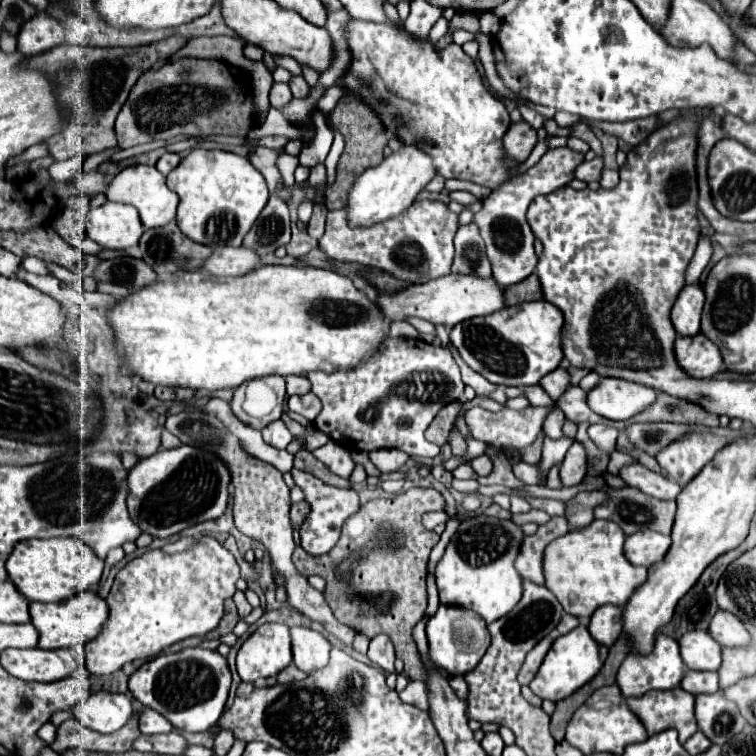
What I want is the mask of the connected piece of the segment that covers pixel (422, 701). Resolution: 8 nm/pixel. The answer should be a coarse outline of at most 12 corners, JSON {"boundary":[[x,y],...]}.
{"boundary":[[410,681],[400,693],[404,703],[429,708],[426,685]]}

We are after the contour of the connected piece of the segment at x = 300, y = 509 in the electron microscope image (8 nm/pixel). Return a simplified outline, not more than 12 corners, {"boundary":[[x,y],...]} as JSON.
{"boundary":[[306,501],[292,505],[290,519],[294,527],[302,525],[306,511]]}

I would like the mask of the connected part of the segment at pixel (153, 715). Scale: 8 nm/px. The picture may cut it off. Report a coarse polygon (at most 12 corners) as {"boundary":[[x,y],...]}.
{"boundary":[[146,707],[140,713],[144,735],[170,733],[174,727],[160,713]]}

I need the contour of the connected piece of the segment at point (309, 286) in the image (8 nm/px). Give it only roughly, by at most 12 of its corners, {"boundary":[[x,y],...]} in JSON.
{"boundary":[[328,269],[188,271],[108,313],[128,369],[236,389],[388,337]]}

